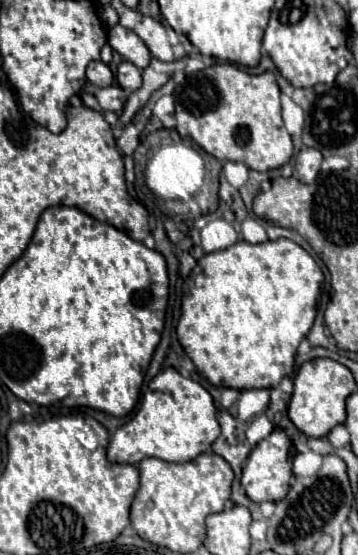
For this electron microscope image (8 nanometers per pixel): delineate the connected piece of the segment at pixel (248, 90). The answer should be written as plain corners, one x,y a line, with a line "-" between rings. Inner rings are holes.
217,63
205,71
187,75
187,79
175,87
175,119
177,133
181,137
191,137
201,149
219,161
239,161
255,171
269,171
285,165
293,155
291,135
287,133
281,119
279,87
275,75
265,71
261,75
249,75
233,63

